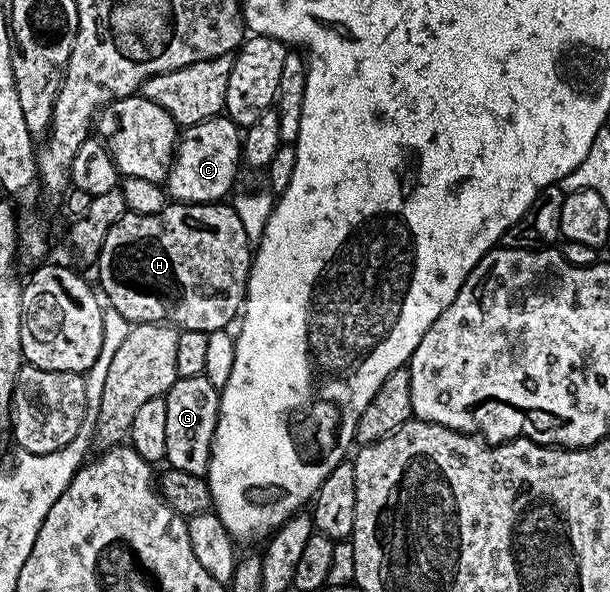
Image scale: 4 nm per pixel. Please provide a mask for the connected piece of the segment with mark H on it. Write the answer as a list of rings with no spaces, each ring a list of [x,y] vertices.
[[[168,202],[165,207],[160,210],[157,214],[137,214],[136,212],[126,211],[123,214],[123,217],[119,219],[118,222],[114,224],[114,226],[109,230],[109,234],[105,234],[105,242],[101,246],[101,250],[99,251],[99,259],[97,261],[97,267],[99,267],[99,284],[98,287],[101,289],[103,287],[102,295],[105,297],[106,303],[112,304],[117,310],[117,314],[121,314],[124,316],[126,320],[130,320],[132,325],[136,324],[170,324],[180,330],[201,330],[202,332],[216,332],[217,330],[221,330],[222,328],[227,328],[230,325],[230,320],[234,321],[236,317],[240,315],[244,299],[247,294],[247,279],[249,278],[249,274],[251,273],[251,262],[253,259],[253,243],[246,236],[244,223],[241,222],[241,219],[237,216],[237,211],[232,208],[232,205],[227,202],[216,202],[214,204],[181,204],[178,202]]]

